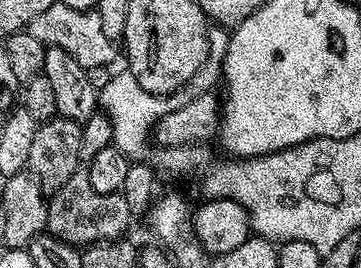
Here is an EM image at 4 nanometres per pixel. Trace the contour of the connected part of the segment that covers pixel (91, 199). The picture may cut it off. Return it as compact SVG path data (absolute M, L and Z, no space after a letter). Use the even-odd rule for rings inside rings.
M80 167L47 202L46 232L76 247L98 245L101 241L118 241L124 236L127 224L133 221L129 206L121 192L97 195L89 183L89 171Z

